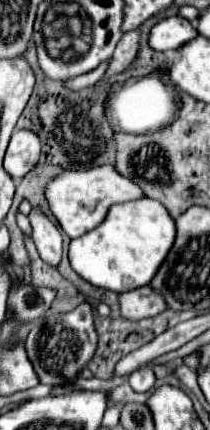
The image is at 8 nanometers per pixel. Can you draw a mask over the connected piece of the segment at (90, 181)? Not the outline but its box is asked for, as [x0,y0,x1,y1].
[46,165,144,239]

